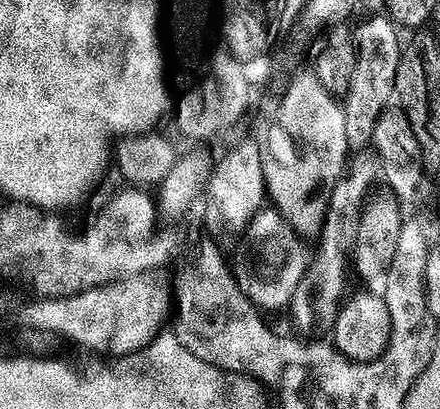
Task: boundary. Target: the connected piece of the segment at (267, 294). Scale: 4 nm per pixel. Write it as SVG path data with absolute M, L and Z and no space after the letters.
M272 205L262 206L254 212L244 227L245 232L233 251L233 259L231 255L234 281L247 302L262 312L288 308L291 295L295 293L295 285L303 281L309 267L311 251L305 248L306 240Z

